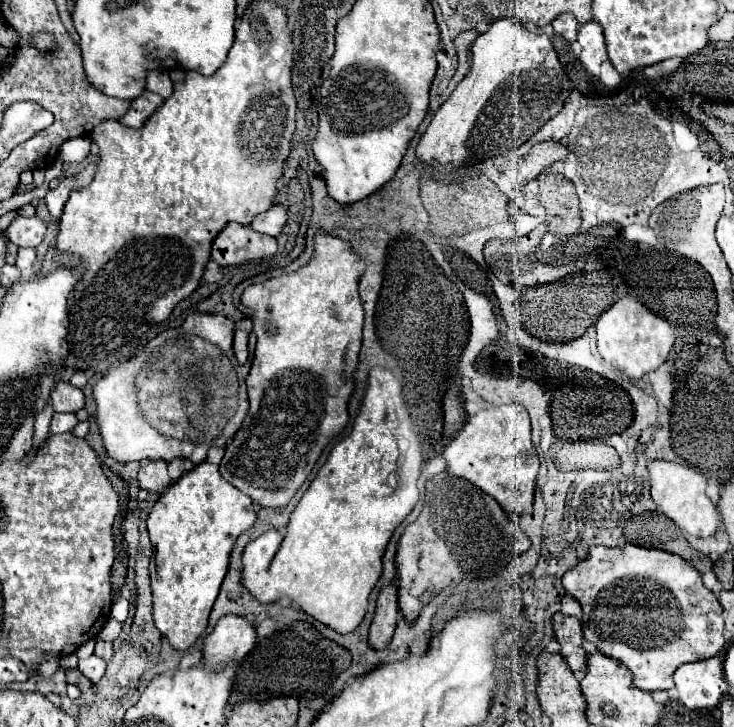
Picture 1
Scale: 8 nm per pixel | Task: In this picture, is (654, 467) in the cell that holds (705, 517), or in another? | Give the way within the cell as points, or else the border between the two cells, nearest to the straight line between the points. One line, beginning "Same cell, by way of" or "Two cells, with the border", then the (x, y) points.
Same cell, by way of (682, 490)

